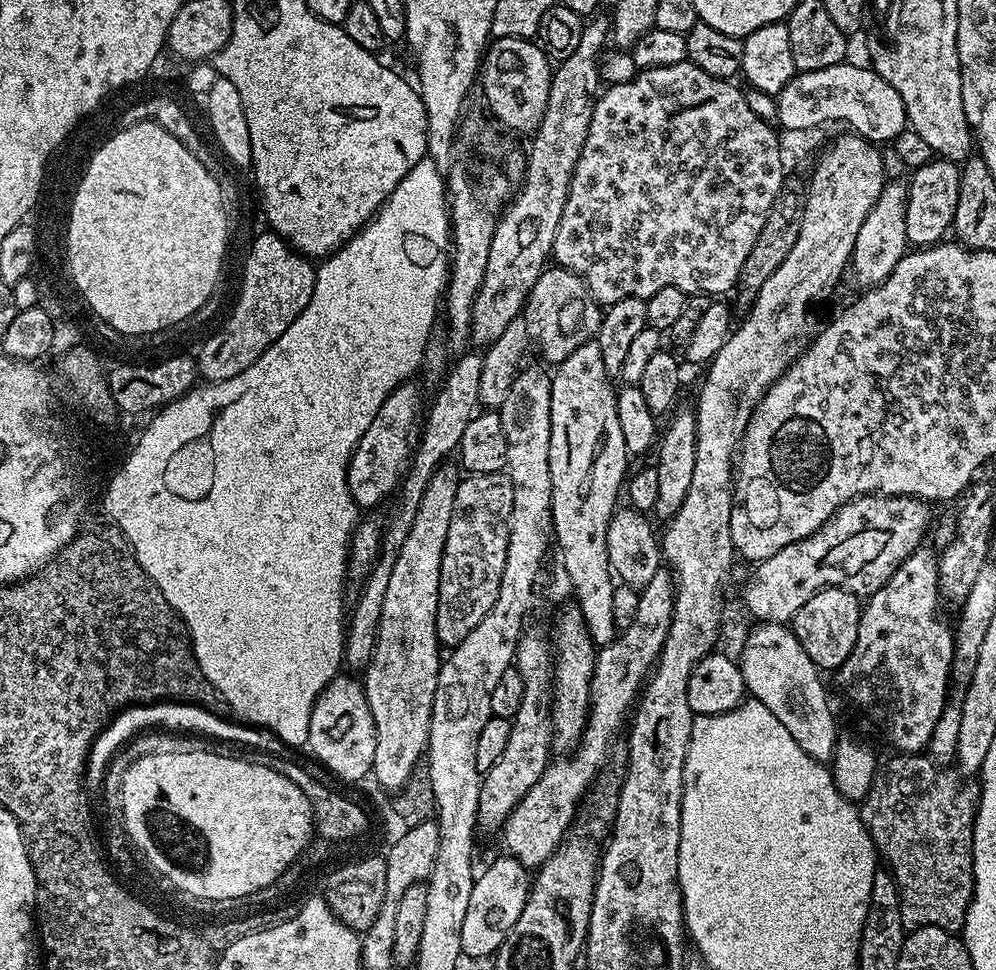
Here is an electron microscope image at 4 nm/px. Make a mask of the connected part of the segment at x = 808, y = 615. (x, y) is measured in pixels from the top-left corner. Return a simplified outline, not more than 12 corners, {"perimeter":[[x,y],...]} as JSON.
{"perimeter":[[824,588],[790,621],[821,670],[858,642],[861,597]]}

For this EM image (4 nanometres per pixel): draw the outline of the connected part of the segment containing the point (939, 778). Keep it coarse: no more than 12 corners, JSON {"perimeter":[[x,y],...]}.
{"perimeter":[[928,754],[877,767],[860,817],[905,929],[959,933],[977,793]]}

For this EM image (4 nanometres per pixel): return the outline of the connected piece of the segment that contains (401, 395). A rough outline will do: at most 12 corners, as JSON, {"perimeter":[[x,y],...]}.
{"perimeter":[[398,385],[356,443],[348,489],[376,508],[401,483],[425,416]]}

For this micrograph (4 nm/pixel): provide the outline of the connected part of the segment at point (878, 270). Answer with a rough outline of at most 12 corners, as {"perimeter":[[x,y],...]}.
{"perimeter":[[887,183],[848,276],[876,287],[907,255],[907,185]]}

